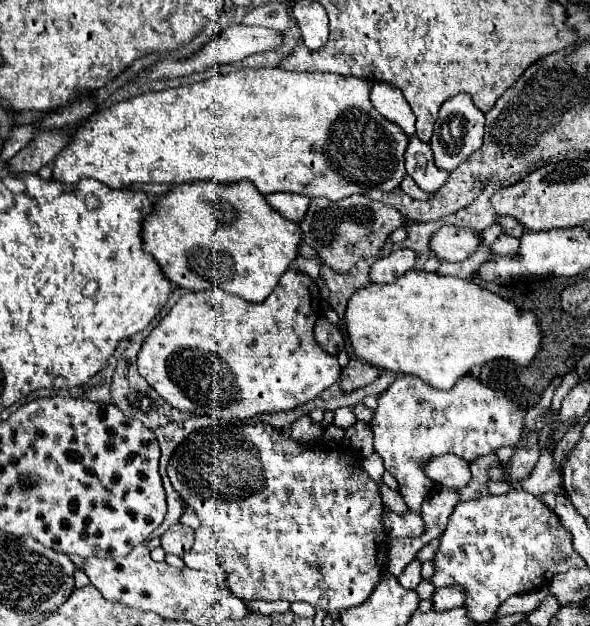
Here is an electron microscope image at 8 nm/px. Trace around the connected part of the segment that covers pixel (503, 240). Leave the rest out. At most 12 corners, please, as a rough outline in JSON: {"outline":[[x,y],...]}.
{"outline":[[501,234],[491,246],[493,252],[515,254],[519,238]]}

